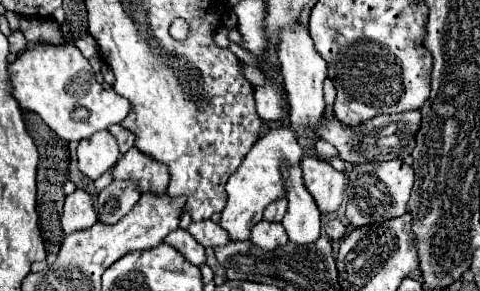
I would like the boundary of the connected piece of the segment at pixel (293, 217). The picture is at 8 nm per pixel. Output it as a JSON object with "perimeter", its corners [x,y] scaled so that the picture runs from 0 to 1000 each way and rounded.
{"perimeter":[[[602,574],[590,581],[594,615],[602,622],[602,656],[598,656],[598,691],[602,718],[590,746],[590,780],[602,808],[606,835],[619,842],[644,842],[656,835],[669,808],[669,732],[644,670],[644,656],[631,636],[627,608],[627,574]]]}

